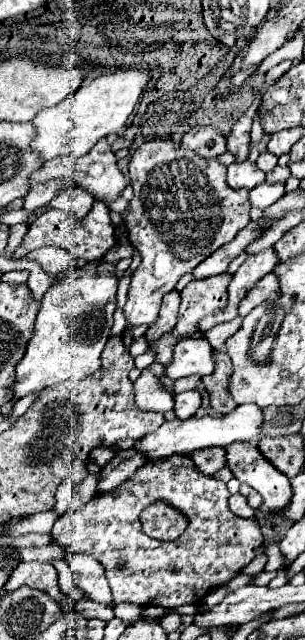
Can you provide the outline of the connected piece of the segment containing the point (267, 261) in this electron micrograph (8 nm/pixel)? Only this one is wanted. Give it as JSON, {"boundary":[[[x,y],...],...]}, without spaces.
{"boundary":[[[269,247],[257,255],[249,255],[247,261],[239,267],[239,271],[233,275],[233,279],[229,283],[229,305],[225,307],[225,311],[219,311],[217,315],[207,315],[205,319],[201,319],[199,329],[205,333],[207,329],[211,329],[217,323],[235,319],[237,305],[247,295],[249,287],[253,287],[257,283],[257,279],[261,279],[263,275],[271,273],[277,263],[279,263],[279,259],[277,259],[277,253],[273,251],[273,247]]]}

